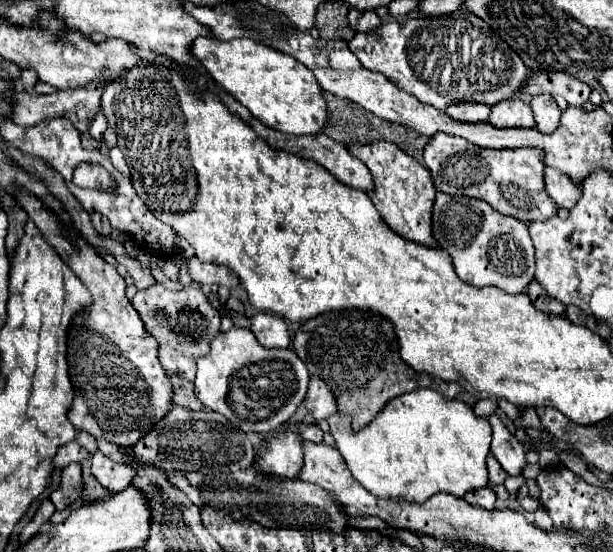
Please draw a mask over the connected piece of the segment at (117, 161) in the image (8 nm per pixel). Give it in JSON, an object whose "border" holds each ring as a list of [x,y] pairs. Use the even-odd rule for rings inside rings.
{"border":[[[112,148],[112,150],[110,150],[110,160],[112,160],[112,166],[114,166],[122,176],[130,178],[130,170],[128,170],[128,166],[126,166],[126,162],[124,162],[124,156],[122,156],[122,152],[120,152],[118,148]]]}

